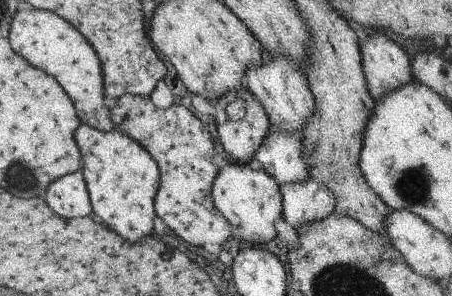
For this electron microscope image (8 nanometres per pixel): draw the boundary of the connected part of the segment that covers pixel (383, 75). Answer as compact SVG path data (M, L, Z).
M370 36L358 50L366 88L373 101L412 79L405 53L391 39Z

